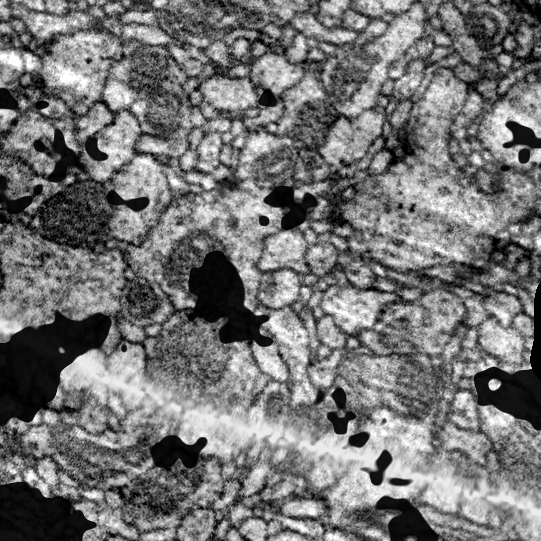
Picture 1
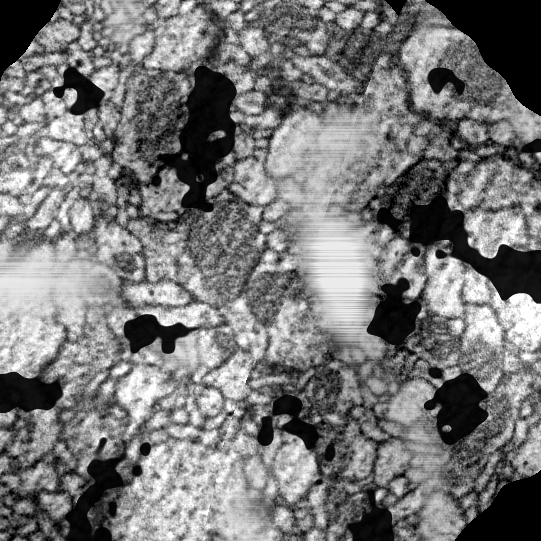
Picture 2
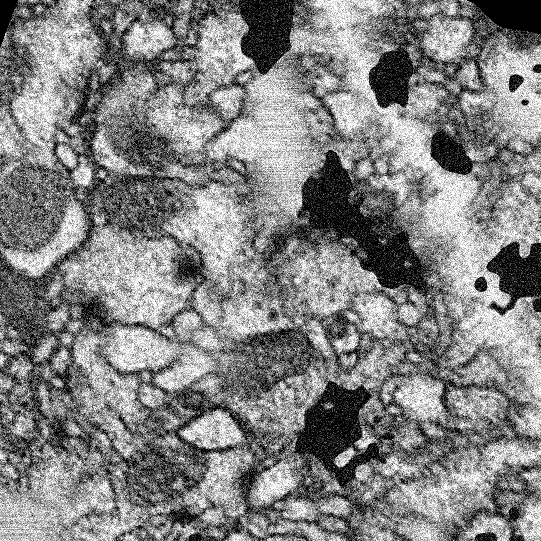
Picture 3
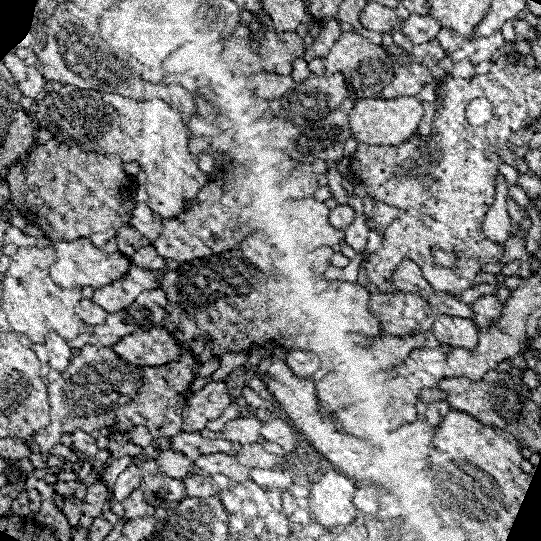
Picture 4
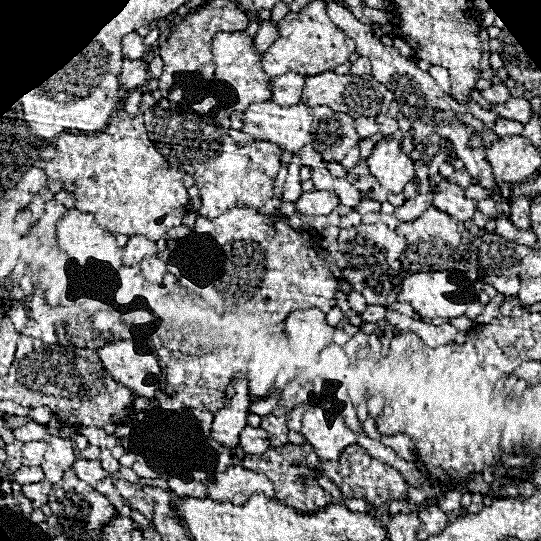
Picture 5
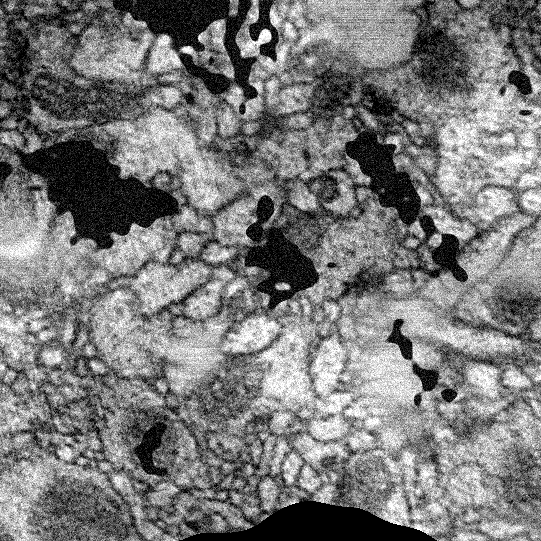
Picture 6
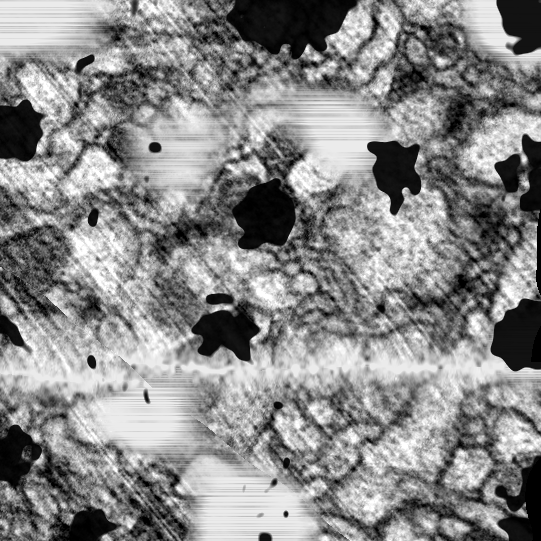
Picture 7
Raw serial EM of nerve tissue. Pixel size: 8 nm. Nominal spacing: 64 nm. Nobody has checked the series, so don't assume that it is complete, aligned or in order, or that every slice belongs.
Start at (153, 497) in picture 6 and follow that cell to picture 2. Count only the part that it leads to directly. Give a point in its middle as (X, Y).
(150, 131)

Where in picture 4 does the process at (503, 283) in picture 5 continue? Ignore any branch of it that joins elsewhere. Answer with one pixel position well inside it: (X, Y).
(408, 80)

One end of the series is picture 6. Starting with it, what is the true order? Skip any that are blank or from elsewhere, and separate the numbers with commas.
6, 4, 3, 7, 5, 2, 1

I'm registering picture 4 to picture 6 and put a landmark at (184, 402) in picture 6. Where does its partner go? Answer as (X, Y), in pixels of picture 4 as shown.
(57, 379)

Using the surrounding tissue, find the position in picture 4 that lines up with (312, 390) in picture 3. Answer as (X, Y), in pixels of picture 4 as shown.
(251, 312)

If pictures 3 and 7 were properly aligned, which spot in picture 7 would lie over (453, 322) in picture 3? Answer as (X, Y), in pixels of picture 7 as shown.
(352, 278)

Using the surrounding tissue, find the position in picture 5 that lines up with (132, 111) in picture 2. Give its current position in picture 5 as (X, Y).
(49, 398)

